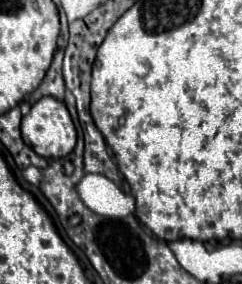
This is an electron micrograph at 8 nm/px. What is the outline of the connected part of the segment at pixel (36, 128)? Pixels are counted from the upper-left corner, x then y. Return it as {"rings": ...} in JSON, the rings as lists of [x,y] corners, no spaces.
{"rings":[[[42,97],[34,103],[30,113],[22,117],[22,139],[44,159],[62,159],[70,155],[76,145],[76,127],[66,105],[54,97]]]}

